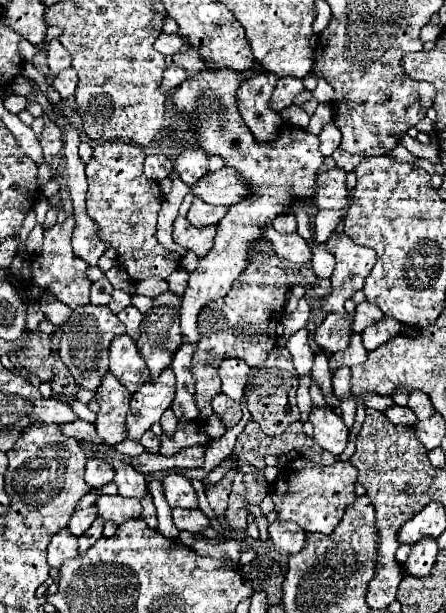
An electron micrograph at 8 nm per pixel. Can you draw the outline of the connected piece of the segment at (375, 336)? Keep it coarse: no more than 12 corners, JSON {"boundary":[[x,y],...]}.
{"boundary":[[382,318],[362,332],[362,344],[370,352],[400,334],[402,324]]}

